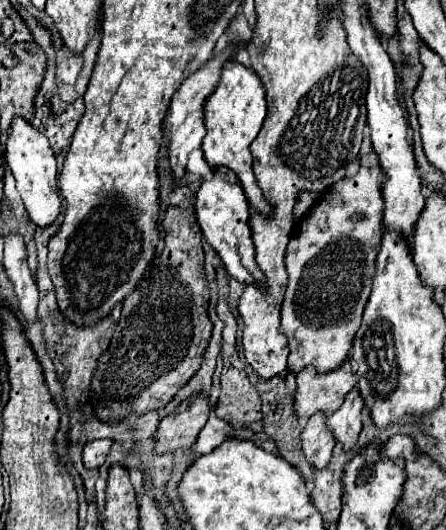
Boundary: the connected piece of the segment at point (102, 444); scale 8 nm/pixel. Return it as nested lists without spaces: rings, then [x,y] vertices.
[[[95,439],[95,441],[87,443],[83,447],[83,455],[81,455],[85,469],[97,469],[97,467],[101,467],[105,463],[105,457],[107,457],[111,445],[113,445],[111,439]]]

